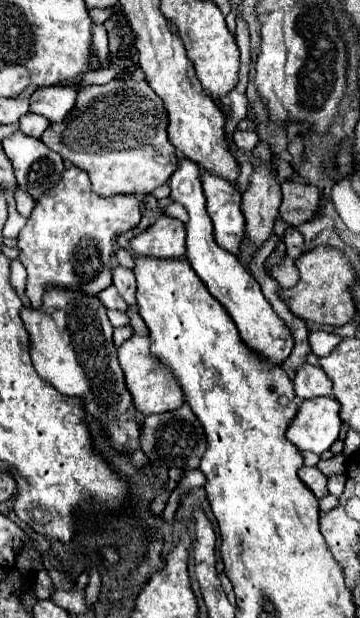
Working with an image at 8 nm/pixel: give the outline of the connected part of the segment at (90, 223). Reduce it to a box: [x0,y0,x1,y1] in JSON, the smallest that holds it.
[19,166,141,310]

